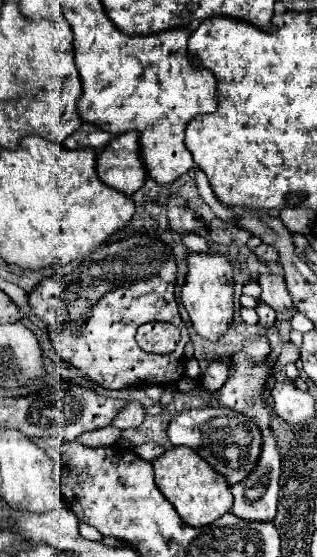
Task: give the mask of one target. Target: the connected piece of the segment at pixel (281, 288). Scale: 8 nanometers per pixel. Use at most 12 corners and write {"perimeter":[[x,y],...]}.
{"perimeter":[[260,274],[262,302],[278,314],[282,342],[288,342],[296,308],[282,276]]}

